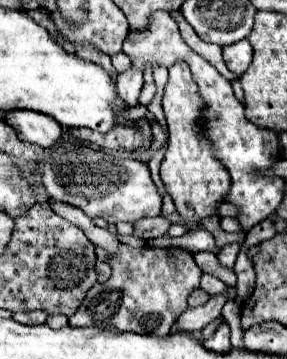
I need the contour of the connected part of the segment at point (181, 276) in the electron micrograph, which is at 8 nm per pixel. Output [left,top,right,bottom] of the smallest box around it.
[70,245,202,337]

